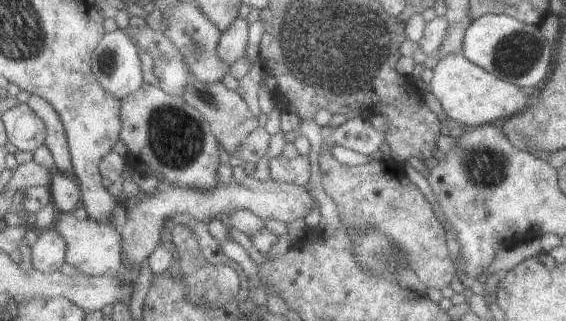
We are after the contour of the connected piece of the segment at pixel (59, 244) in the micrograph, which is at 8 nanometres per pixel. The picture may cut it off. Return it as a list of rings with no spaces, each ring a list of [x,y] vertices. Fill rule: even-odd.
[[[52,228],[38,234],[30,251],[30,266],[41,273],[60,271],[64,263],[65,242]]]

